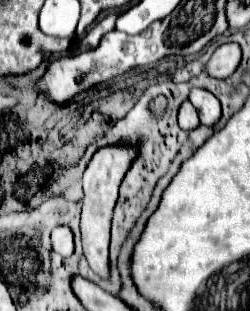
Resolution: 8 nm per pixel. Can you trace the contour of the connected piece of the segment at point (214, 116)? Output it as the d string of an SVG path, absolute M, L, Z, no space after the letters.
M191 90L189 100L197 108L201 124L205 124L205 126L217 124L217 120L221 118L221 106L219 106L219 100L211 92L207 92L207 90Z

